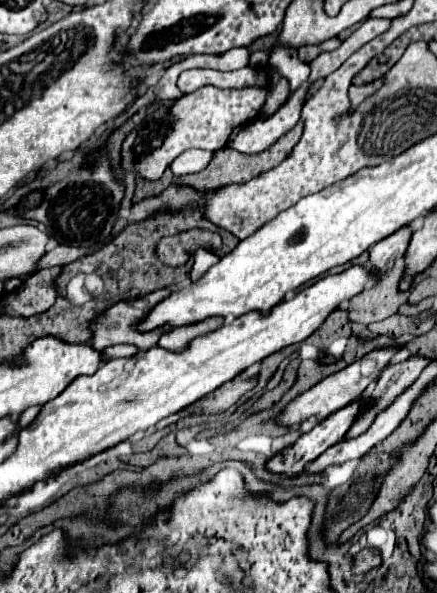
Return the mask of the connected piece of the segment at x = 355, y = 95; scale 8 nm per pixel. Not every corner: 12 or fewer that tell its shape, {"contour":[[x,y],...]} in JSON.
{"contour":[[382,79],[350,87],[352,107],[358,107],[368,95],[382,87]]}

